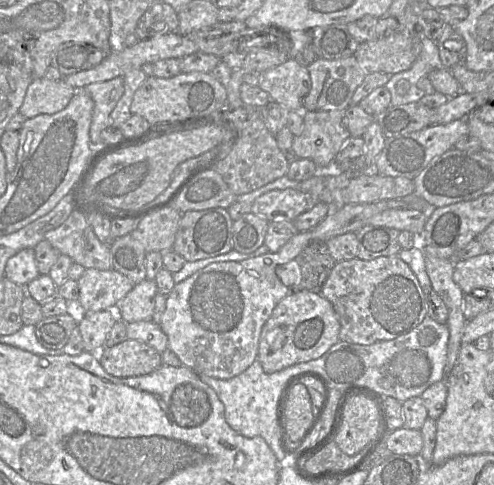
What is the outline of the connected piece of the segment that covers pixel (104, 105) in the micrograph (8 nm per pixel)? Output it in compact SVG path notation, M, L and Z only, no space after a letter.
M122 77L87 85L83 91L94 101L92 121L89 129L93 151L102 146L101 131L108 127L108 118L124 93Z

